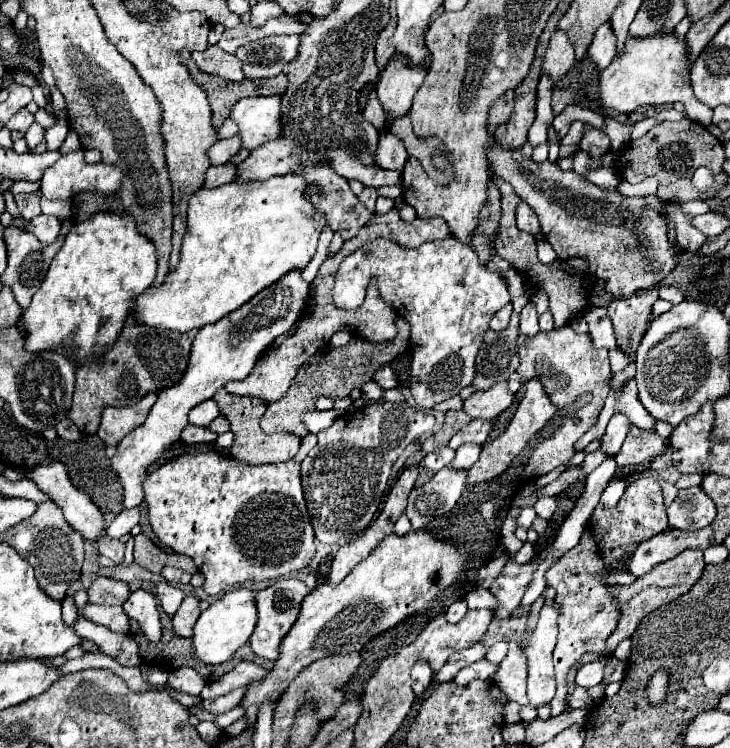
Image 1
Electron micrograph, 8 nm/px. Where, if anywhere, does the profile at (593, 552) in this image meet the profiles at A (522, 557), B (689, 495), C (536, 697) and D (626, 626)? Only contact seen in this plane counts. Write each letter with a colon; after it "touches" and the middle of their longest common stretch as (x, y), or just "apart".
A: apart
B: touches (667, 518)
C: touches (552, 657)
D: touches (617, 622)

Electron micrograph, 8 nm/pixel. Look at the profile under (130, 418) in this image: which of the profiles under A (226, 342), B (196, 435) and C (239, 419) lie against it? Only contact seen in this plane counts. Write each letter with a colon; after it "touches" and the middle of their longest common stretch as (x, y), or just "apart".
A: touches (142, 423)
B: apart
C: apart

